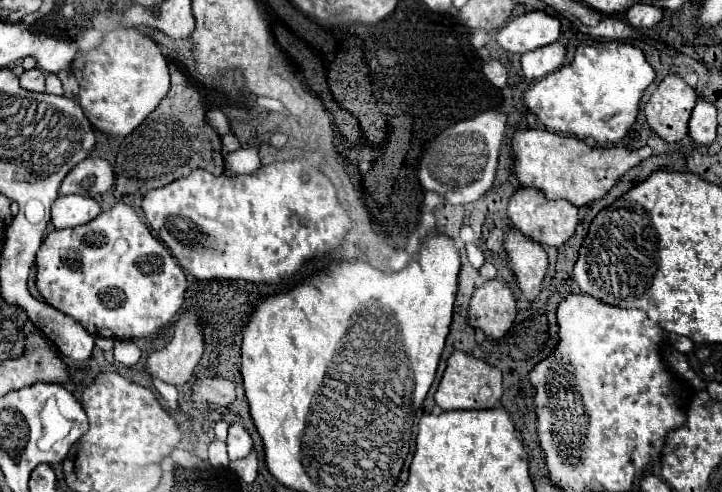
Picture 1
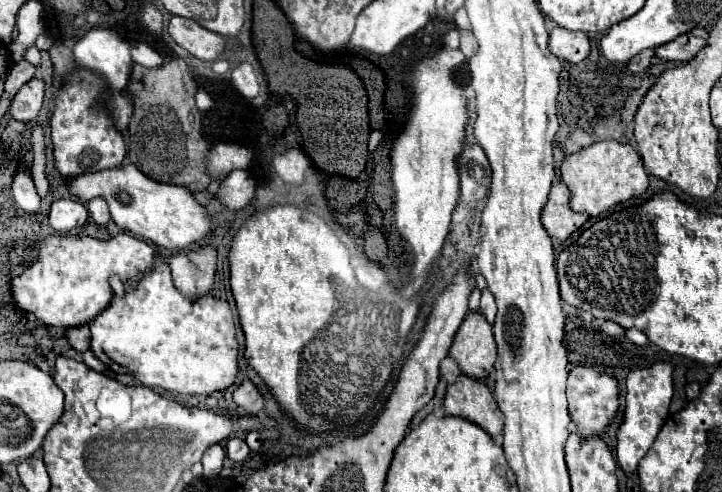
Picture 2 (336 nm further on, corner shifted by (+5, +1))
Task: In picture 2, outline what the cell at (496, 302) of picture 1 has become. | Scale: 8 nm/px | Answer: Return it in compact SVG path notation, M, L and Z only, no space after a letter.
M468 312L454 336L450 356L464 374L476 380L482 380L492 372L496 362L496 342L492 326L480 312Z

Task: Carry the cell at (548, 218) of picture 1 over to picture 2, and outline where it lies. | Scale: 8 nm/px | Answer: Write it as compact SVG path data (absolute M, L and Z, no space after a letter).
M556 182L552 184L548 202L542 210L544 230L548 232L548 236L558 240L566 240L572 232L576 232L588 220L588 214L578 214L570 210L568 198L570 198L570 192L566 190L566 184Z

